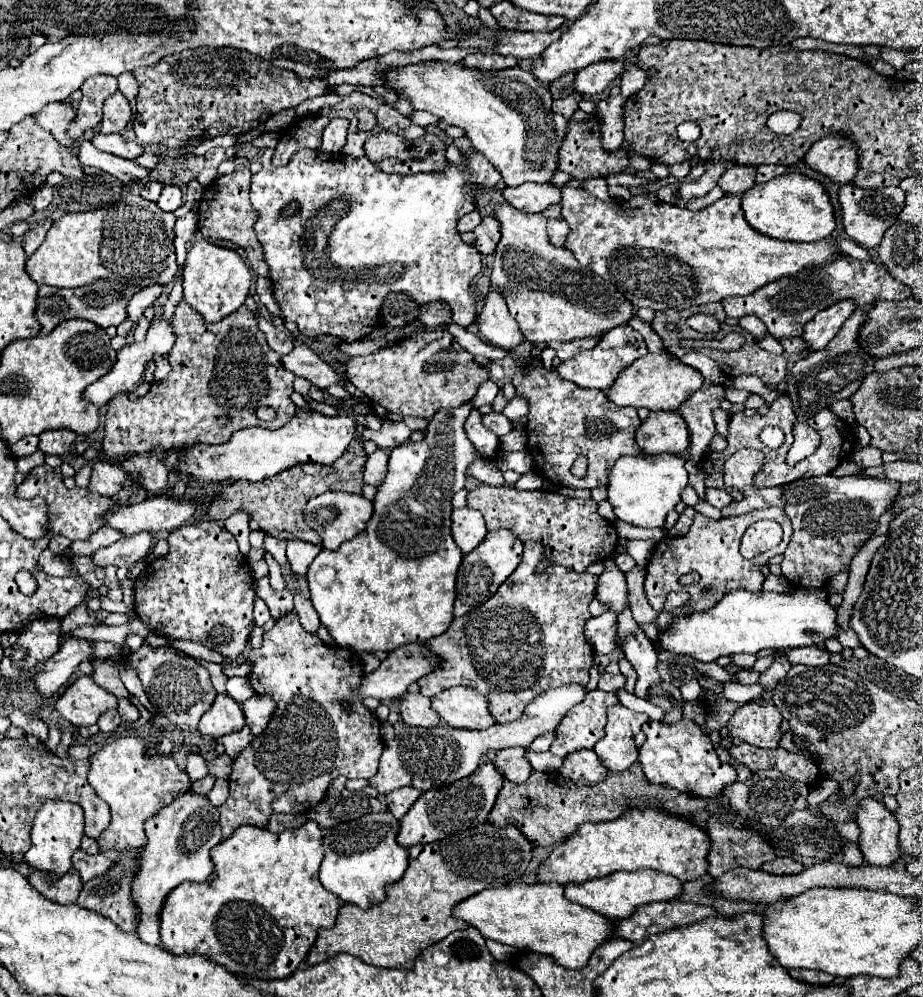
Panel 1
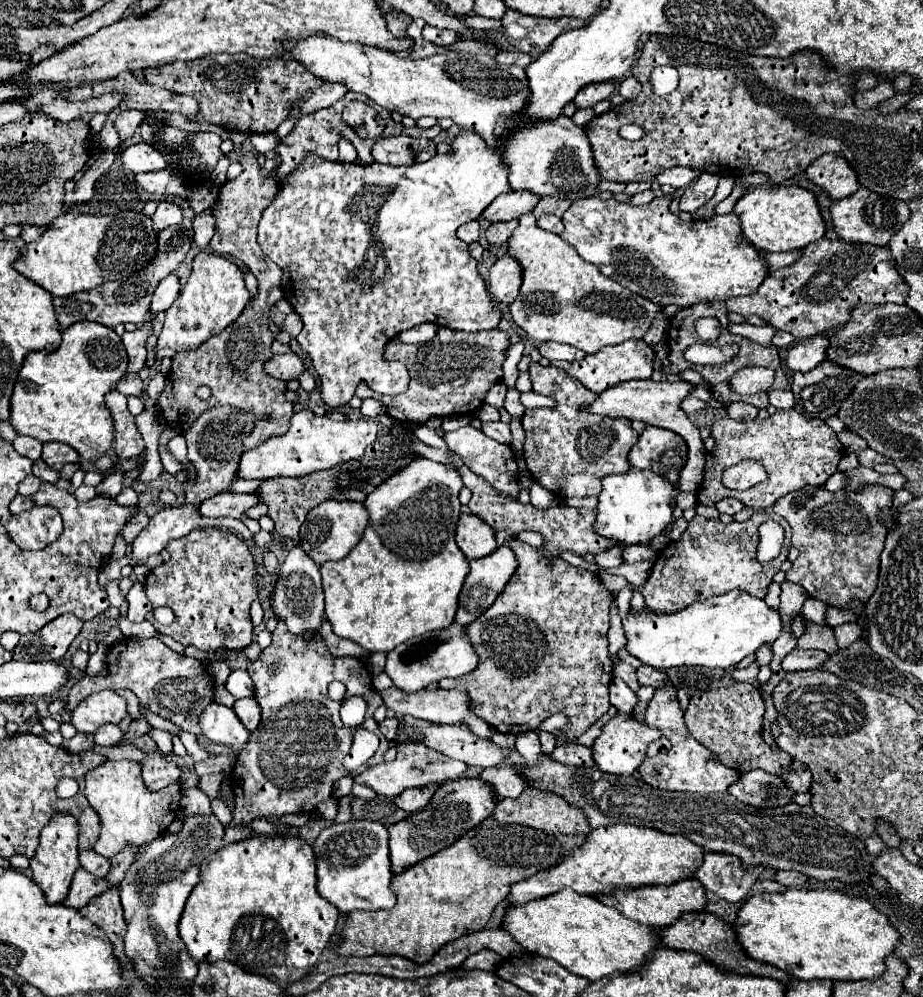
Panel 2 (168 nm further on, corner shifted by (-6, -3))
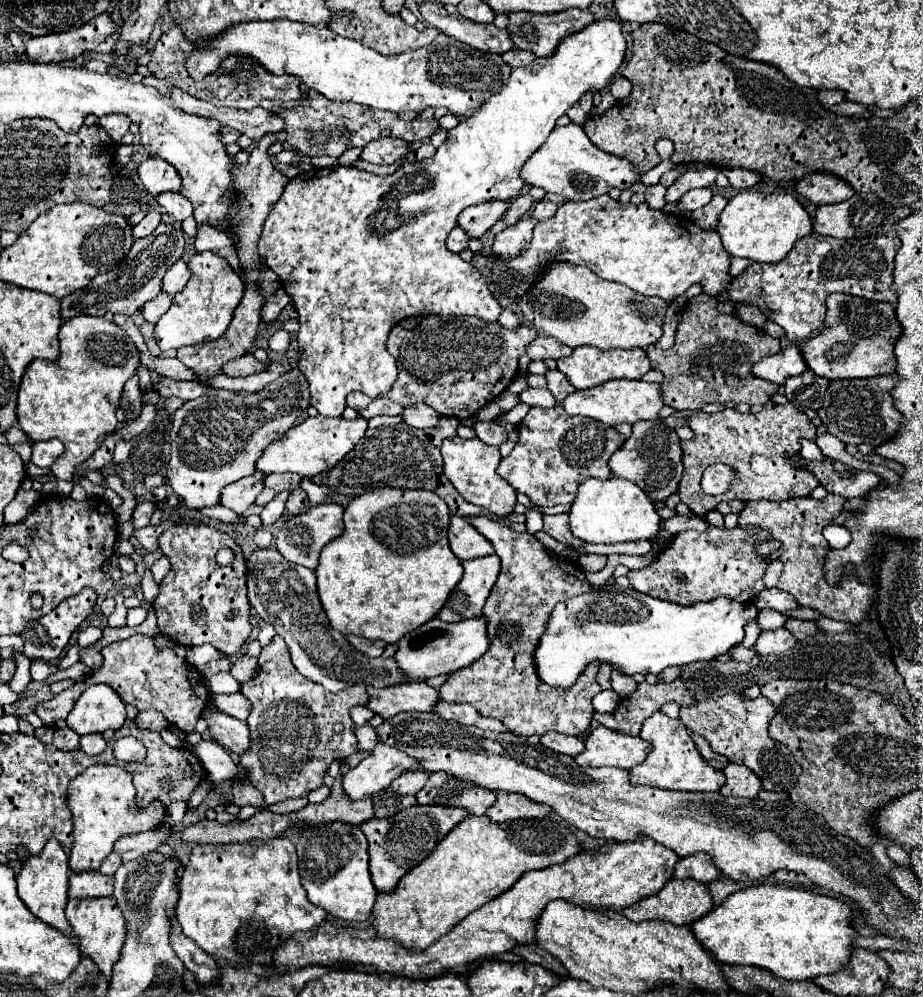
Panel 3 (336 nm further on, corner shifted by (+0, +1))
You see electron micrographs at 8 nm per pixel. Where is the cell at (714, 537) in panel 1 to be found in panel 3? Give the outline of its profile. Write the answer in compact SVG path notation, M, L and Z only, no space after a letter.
M709 527L707 533L681 531L663 551L659 551L657 559L649 567L629 571L627 577L639 593L677 605L693 605L713 601L717 597L753 603L753 599L765 589L763 573L769 565L765 557L753 551L753 545L757 541L765 541L765 537L767 531L757 531L757 535L751 535L741 527Z

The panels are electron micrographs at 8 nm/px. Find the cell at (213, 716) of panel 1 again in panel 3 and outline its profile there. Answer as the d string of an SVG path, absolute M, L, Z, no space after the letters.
M205 713L205 719L209 721L209 735L213 741L217 741L221 747L235 755L243 755L251 747L249 727L245 721L233 719L225 713Z

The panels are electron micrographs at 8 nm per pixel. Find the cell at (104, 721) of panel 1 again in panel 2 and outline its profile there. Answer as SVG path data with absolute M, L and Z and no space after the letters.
M107 723L107 725L103 725L103 727L99 727L97 731L95 731L95 743L97 745L115 745L119 739L121 739L121 729L119 729L119 725L111 725L111 723Z

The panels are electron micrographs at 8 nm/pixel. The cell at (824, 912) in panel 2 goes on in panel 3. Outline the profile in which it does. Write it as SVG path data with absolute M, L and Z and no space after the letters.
M753 885L749 889L737 891L713 911L691 923L691 931L719 963L755 965L789 981L815 979L817 975L829 975L833 971L839 971L847 965L849 955L853 951L851 941L857 937L855 929L851 927L851 909L847 903L835 897L817 895L783 885Z

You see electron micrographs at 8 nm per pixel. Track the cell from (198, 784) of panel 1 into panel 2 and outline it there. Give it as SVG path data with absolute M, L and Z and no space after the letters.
M189 787L183 789L181 795L181 805L183 805L183 813L185 815L197 815L197 813L211 813L211 805L209 805L209 797L199 789L199 787Z

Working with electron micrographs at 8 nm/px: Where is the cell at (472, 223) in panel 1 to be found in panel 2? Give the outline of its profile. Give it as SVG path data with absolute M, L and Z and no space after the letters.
M475 219L475 221L469 221L469 223L461 225L461 227L457 229L457 237L463 239L465 243L477 241L477 237L479 237L479 221Z

